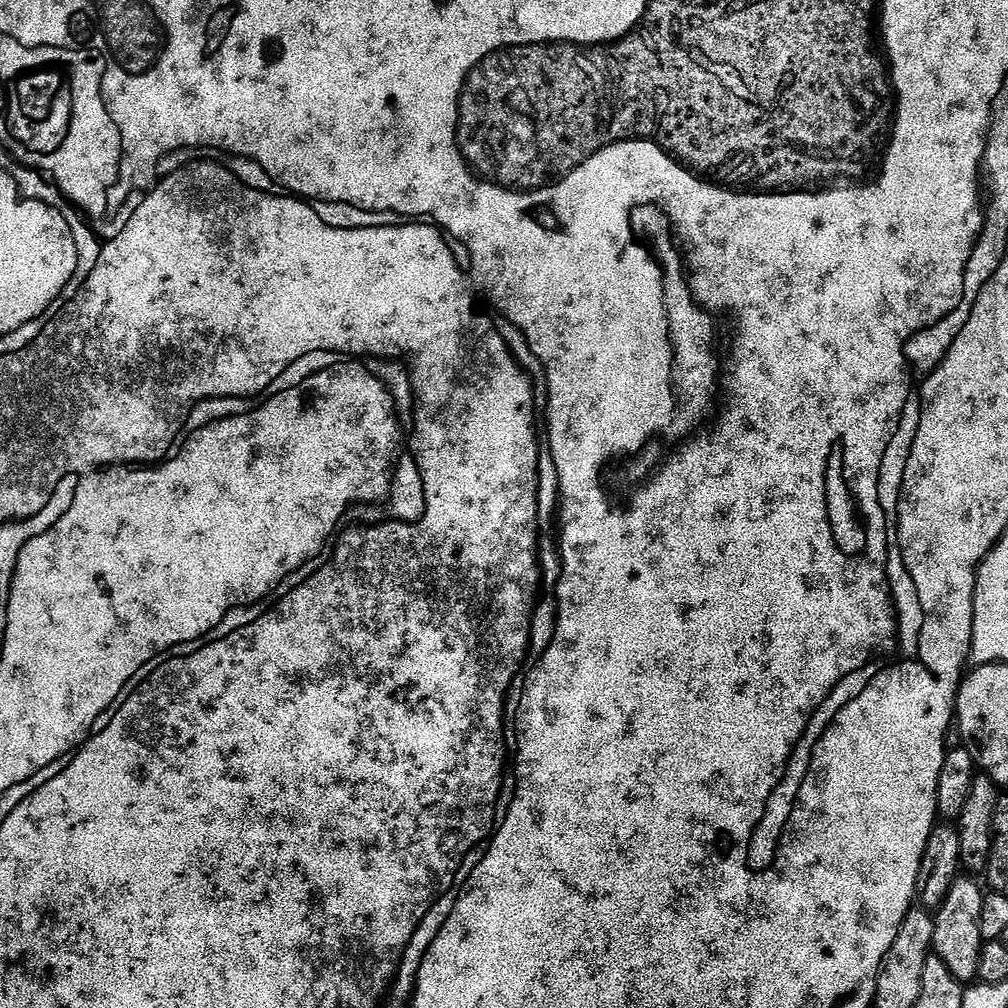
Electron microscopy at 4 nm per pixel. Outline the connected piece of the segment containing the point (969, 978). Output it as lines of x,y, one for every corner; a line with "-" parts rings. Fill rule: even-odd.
961,874
956,877
954,886
950,886
950,894
941,902
940,907
934,912
934,938
932,939
932,952
946,962
946,967
950,969
950,974
962,982
972,982
976,980
978,974
978,958
982,954
984,939
982,938
982,929
978,926
978,917
982,915
982,902
986,892
982,887
980,889
979,879
973,878
968,874

